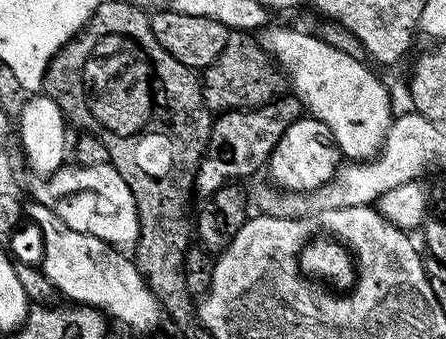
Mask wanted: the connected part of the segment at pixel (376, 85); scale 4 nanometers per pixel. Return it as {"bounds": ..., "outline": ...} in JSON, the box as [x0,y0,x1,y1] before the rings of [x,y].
{"bounds":[259,28,395,162],"outline":[[[297,28],[264,29],[265,37],[260,37],[259,43],[274,61],[283,69],[284,75],[293,83],[292,91],[306,109],[309,108],[314,117],[328,124],[337,140],[337,146],[350,161],[368,162],[385,147],[385,139],[389,137],[389,128],[395,119],[393,104],[389,101],[389,92],[385,84],[365,64],[360,64],[349,52],[312,36],[309,32],[300,32]]]}

